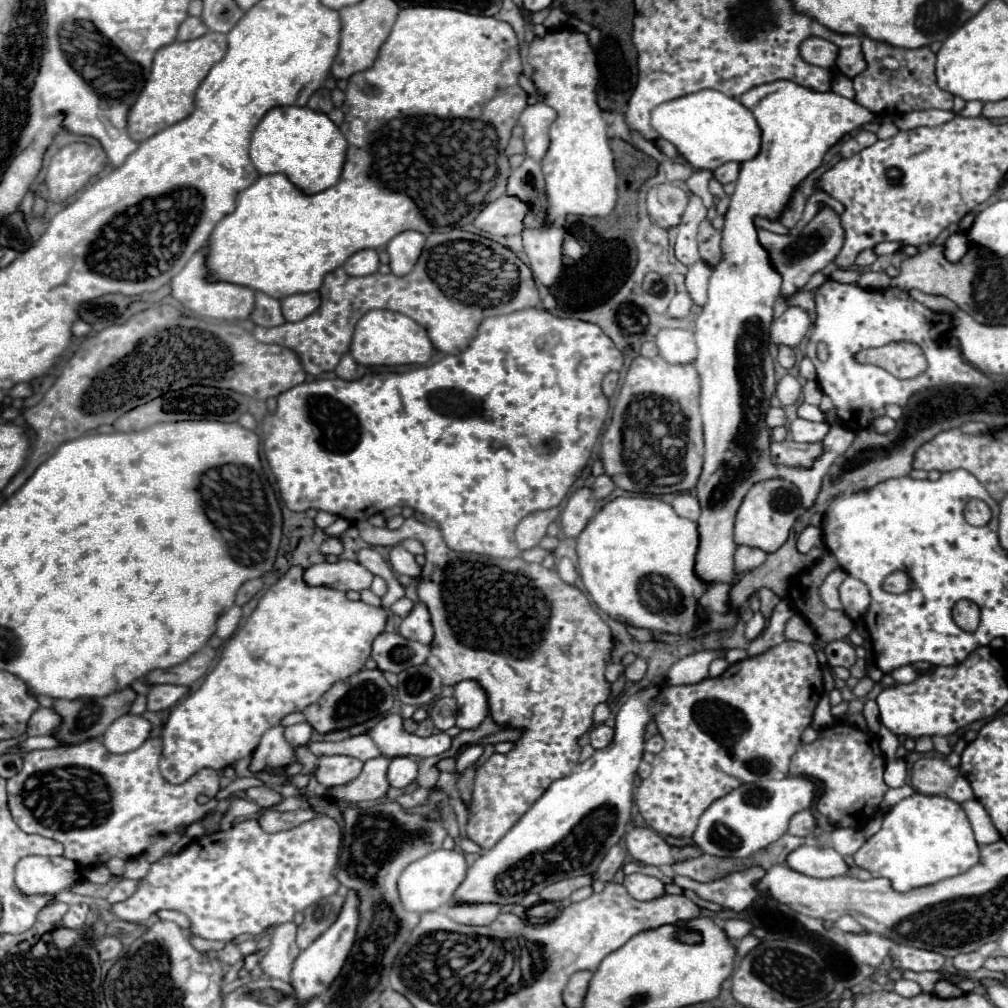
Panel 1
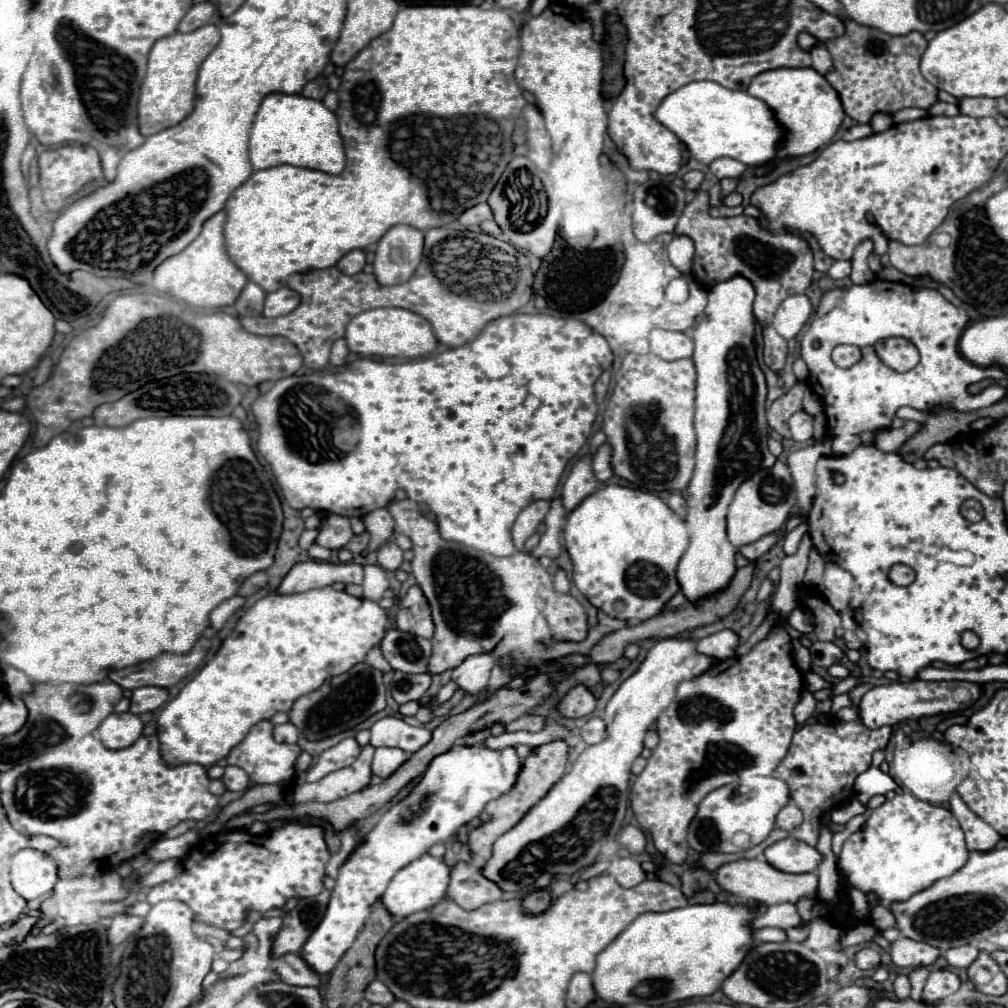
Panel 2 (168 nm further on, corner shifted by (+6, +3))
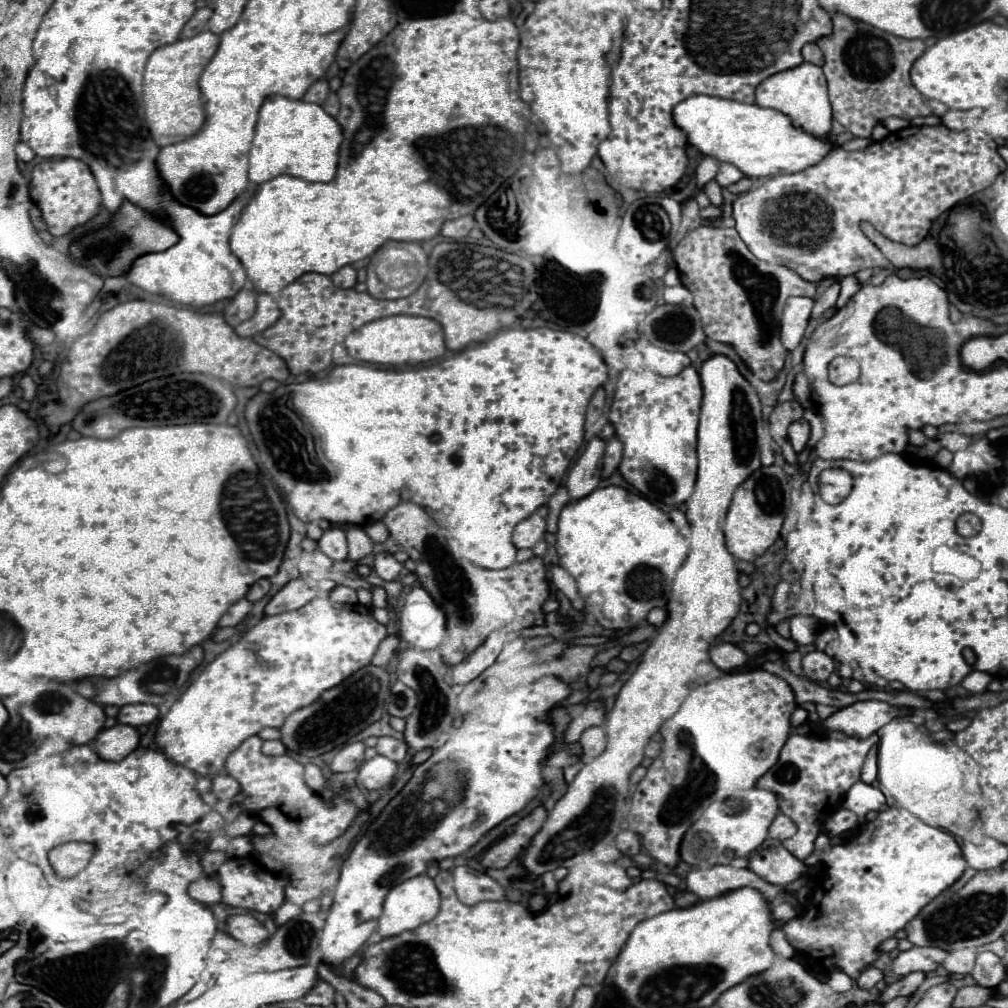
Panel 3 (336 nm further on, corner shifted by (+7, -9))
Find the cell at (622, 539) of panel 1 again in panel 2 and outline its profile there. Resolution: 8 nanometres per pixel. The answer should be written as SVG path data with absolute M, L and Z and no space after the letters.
M608 484L588 496L576 510L572 510L566 518L564 530L566 550L574 564L574 584L576 588L604 614L618 620L638 620L658 616L666 602L680 592L676 580L676 566L680 556L688 546L688 530L684 520L674 514L658 496L640 492L636 488Z

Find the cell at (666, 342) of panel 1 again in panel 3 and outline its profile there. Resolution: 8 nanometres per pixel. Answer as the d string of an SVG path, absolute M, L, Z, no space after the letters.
M657 346L645 348L645 366L661 376L675 376L689 364L691 360L683 352L671 352L671 350L663 350Z

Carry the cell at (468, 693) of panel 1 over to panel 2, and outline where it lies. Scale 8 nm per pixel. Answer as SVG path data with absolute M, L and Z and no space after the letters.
M494 652L492 654L476 654L466 658L458 668L452 670L452 680L470 696L478 696L490 678L490 670L494 666Z

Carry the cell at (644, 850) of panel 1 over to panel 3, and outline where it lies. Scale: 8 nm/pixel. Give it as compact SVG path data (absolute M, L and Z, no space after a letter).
M631 830L619 832L617 838L615 838L615 846L617 846L623 854L627 854L627 856L635 856L635 854L641 852L641 840L639 840L639 836L637 836L635 832L631 832Z

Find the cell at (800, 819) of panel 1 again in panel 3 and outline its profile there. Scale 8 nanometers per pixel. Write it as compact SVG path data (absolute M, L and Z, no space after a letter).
M777 814L775 820L769 826L769 836L775 838L775 840L781 840L781 842L787 840L787 838L791 838L795 832L797 832L797 826L785 814Z

